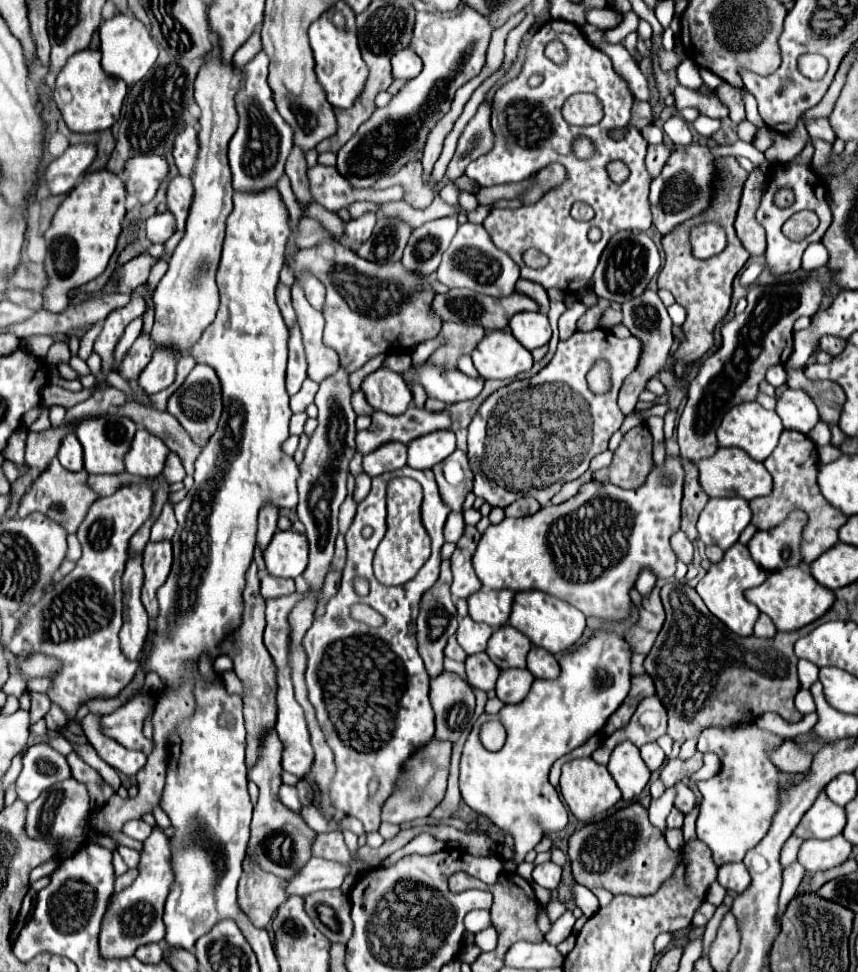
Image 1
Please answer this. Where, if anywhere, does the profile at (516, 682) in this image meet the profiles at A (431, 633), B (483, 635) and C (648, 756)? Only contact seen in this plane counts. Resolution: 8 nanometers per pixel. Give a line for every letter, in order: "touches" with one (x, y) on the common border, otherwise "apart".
A: apart
B: apart
C: apart

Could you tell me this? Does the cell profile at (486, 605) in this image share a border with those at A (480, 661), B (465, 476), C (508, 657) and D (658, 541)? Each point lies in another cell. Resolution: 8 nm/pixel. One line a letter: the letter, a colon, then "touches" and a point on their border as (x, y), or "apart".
A: apart
B: apart
C: touches (500, 626)
D: touches (499, 589)

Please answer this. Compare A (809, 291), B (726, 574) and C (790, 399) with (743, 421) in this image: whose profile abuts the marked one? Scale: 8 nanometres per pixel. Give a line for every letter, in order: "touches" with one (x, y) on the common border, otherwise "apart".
A: touches (724, 415)
B: apart
C: touches (780, 418)

